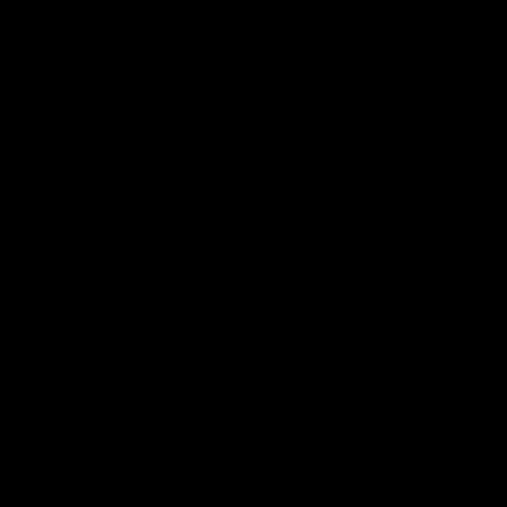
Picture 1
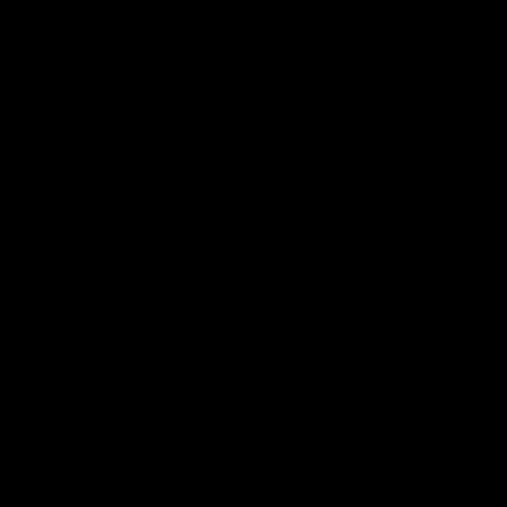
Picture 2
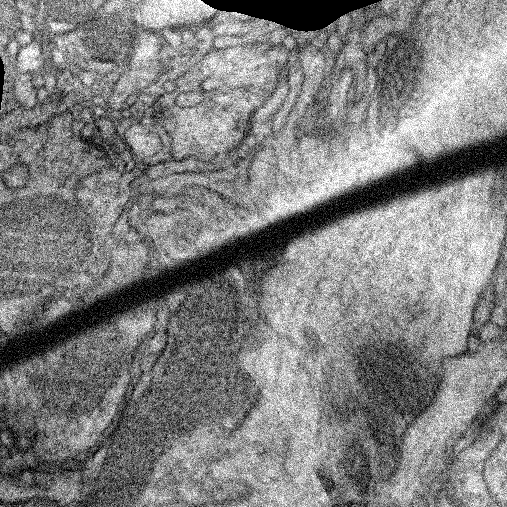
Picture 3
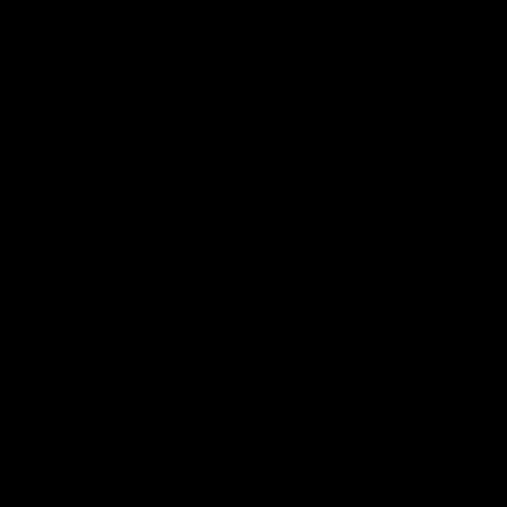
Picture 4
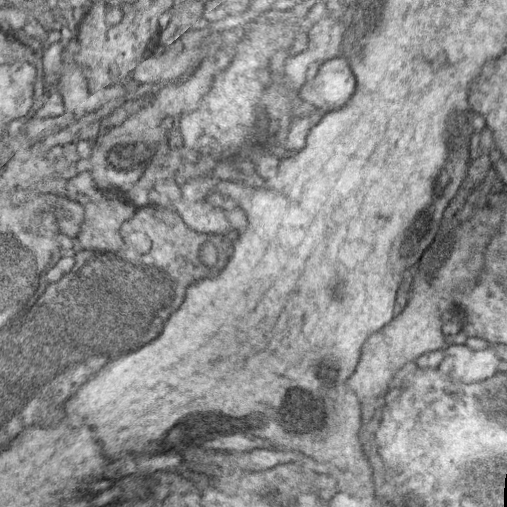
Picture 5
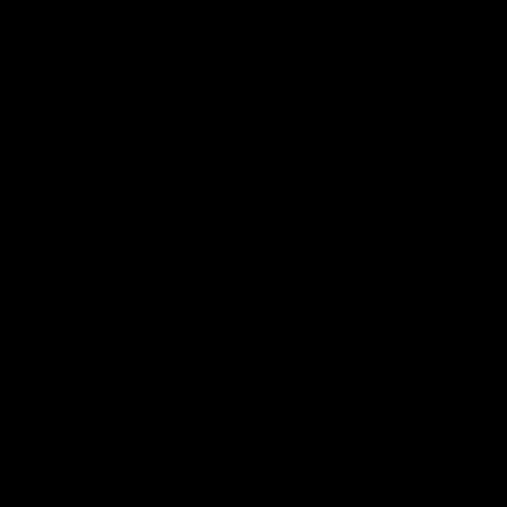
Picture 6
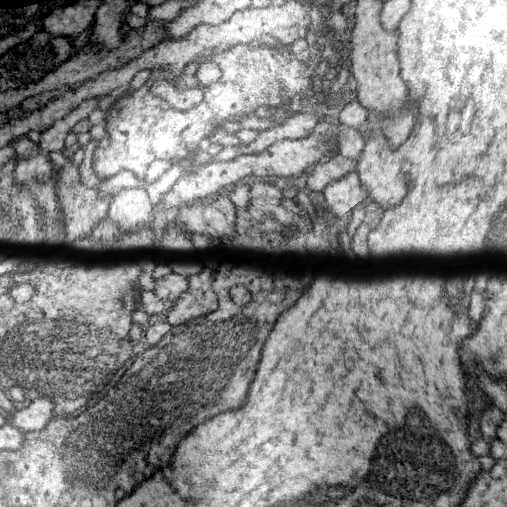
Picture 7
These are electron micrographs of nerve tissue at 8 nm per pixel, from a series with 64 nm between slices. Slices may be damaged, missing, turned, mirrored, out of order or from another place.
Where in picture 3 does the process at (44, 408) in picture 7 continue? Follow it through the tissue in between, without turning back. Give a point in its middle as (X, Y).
(23, 461)

